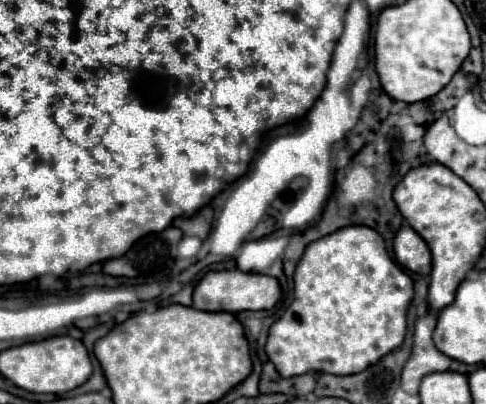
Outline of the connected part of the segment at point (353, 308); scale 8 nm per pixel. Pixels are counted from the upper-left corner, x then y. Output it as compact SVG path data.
M351 225L309 243L293 281L295 299L271 325L265 345L281 377L311 371L355 375L403 345L413 281L389 257L385 241L375 229Z

